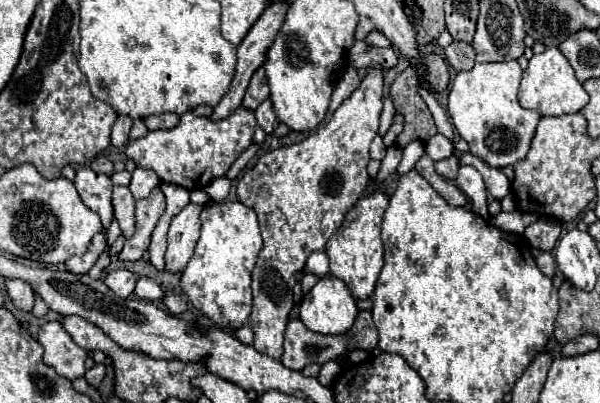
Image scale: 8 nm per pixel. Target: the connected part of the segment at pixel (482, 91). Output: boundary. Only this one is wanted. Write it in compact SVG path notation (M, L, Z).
M517 61L475 63L473 69L457 73L449 91L447 113L451 123L459 131L461 139L469 143L471 153L491 167L505 167L525 159L539 121L537 113L521 109L517 101L521 75L523 69Z

